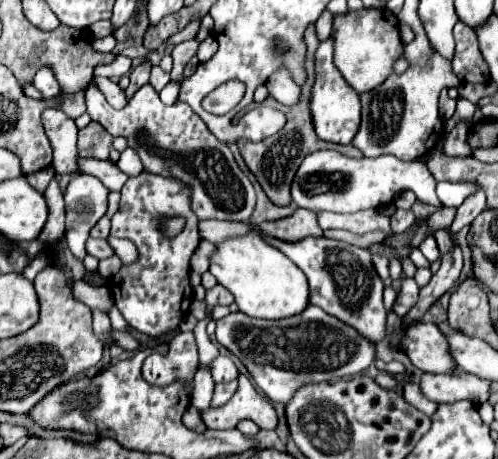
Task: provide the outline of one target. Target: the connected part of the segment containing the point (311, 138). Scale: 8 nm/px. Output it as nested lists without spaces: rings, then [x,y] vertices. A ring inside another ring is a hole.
[[[305,84],[301,88],[301,102],[299,106],[295,108],[283,108],[279,102],[275,102],[271,96],[261,104],[261,106],[271,106],[271,108],[277,108],[281,110],[285,116],[287,116],[287,126],[285,130],[279,130],[275,136],[271,138],[265,138],[261,142],[249,142],[249,140],[239,140],[237,146],[239,146],[239,152],[245,160],[245,164],[249,166],[249,170],[255,174],[255,178],[259,180],[261,188],[265,190],[265,194],[279,206],[285,206],[287,202],[291,202],[291,196],[289,196],[289,186],[291,186],[291,180],[295,176],[295,168],[299,168],[303,156],[315,152],[315,150],[323,150],[323,148],[331,148],[331,150],[337,150],[349,158],[363,158],[363,154],[355,148],[355,146],[341,146],[341,144],[333,144],[333,142],[325,142],[325,140],[319,140],[319,136],[315,134],[315,128],[313,128],[313,120],[311,120],[311,88],[309,84]]]

